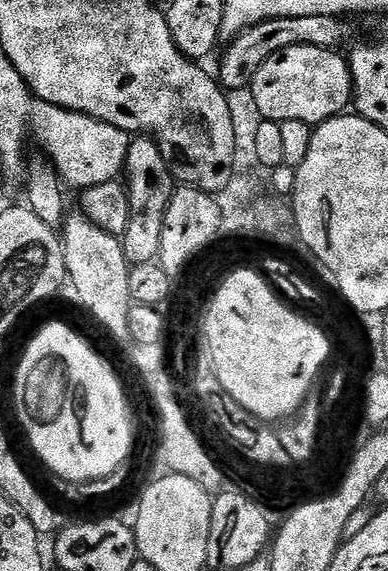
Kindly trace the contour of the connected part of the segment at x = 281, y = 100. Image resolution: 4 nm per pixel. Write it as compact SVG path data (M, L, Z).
M293 45L273 53L253 77L249 88L251 99L262 118L278 124L305 121L318 125L335 115L342 115L352 106L351 69L338 50L313 45Z

